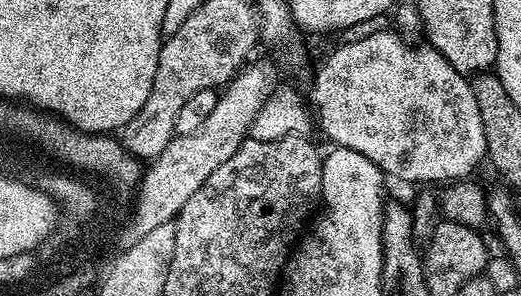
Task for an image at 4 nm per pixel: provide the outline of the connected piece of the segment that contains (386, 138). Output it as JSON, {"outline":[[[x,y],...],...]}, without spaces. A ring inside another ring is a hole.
{"outline":[[[395,30],[372,31],[369,35],[364,35],[361,39],[356,39],[353,43],[344,43],[337,51],[332,51],[328,55],[328,60],[316,71],[316,80],[312,83],[311,106],[314,108],[314,115],[320,118],[320,127],[324,130],[324,135],[329,139],[329,144],[354,149],[354,153],[362,153],[362,157],[370,157],[374,165],[378,165],[385,176],[401,179],[404,183],[424,183],[420,185],[432,185],[428,183],[447,184],[449,181],[464,181],[468,175],[481,162],[485,162],[488,150],[486,149],[486,133],[482,129],[482,113],[478,113],[478,101],[474,101],[474,89],[472,88],[469,76],[459,75],[438,53],[435,47],[423,45],[424,47],[411,47],[409,40]]]}

